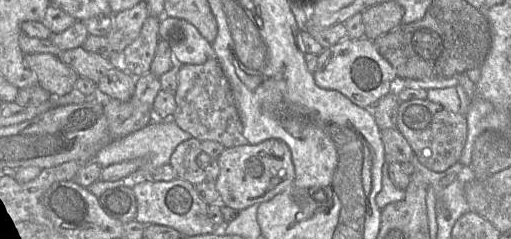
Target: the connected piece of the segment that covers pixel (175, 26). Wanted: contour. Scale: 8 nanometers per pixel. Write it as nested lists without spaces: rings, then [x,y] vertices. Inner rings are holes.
[[[175,17],[160,18],[159,37],[166,40],[176,64],[202,64],[214,56],[208,42],[195,26]]]

